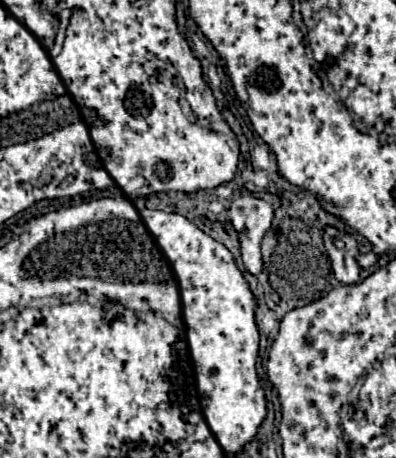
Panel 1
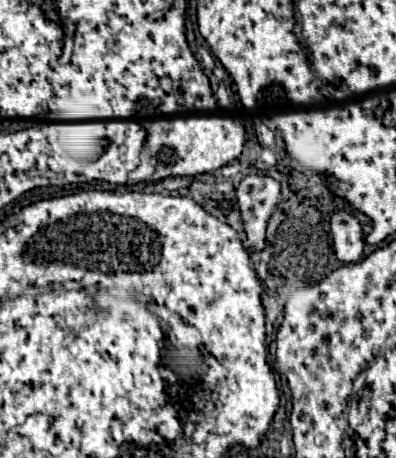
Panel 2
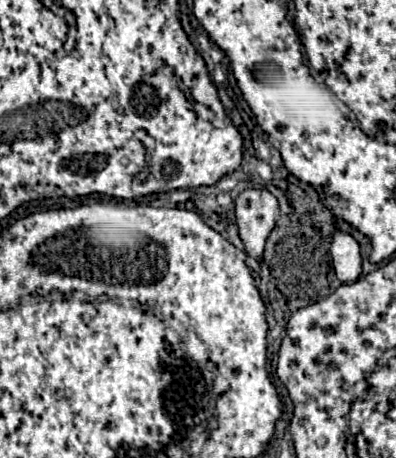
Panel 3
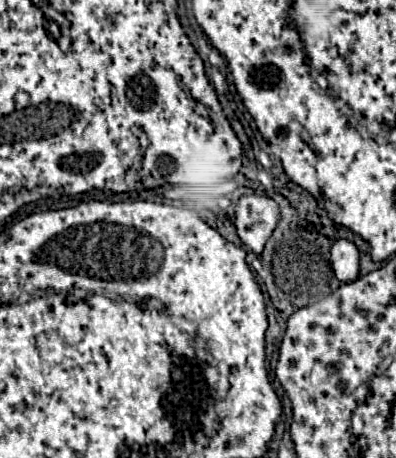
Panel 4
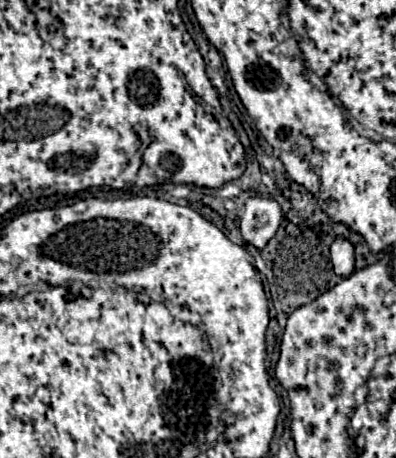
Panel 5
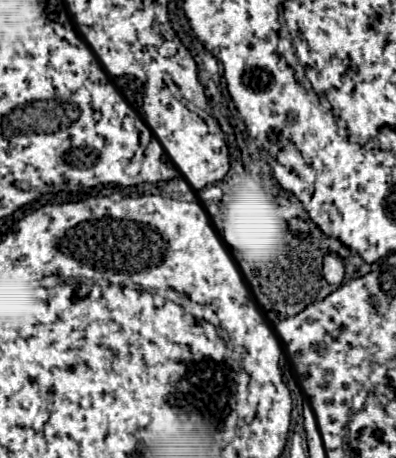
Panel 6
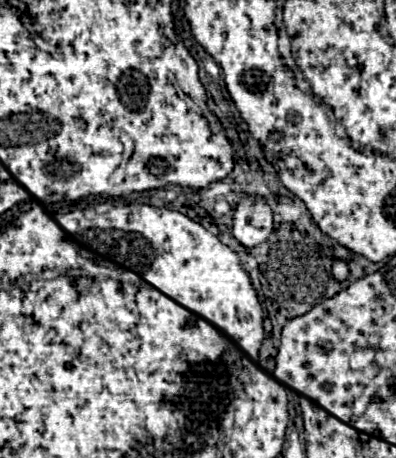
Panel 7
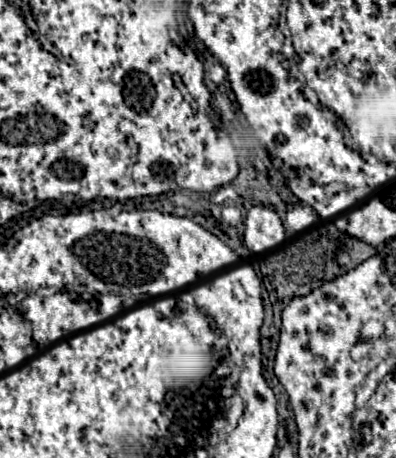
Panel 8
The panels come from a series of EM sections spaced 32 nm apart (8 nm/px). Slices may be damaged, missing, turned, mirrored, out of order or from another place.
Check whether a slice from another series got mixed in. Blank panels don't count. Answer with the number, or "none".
none

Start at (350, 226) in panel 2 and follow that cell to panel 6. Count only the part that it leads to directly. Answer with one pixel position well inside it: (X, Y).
(334, 270)

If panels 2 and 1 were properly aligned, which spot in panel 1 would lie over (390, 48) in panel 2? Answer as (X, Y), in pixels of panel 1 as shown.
(384, 29)

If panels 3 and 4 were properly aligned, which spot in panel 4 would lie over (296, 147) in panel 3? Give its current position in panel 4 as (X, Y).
(297, 152)

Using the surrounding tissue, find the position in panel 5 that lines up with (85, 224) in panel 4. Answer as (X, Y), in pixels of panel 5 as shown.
(82, 222)

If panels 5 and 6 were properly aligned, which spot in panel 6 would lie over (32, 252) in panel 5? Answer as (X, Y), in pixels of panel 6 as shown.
(43, 249)

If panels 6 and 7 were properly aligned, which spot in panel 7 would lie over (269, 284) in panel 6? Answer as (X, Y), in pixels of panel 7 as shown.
(277, 283)

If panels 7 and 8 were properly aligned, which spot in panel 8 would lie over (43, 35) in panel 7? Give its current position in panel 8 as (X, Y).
(51, 35)

